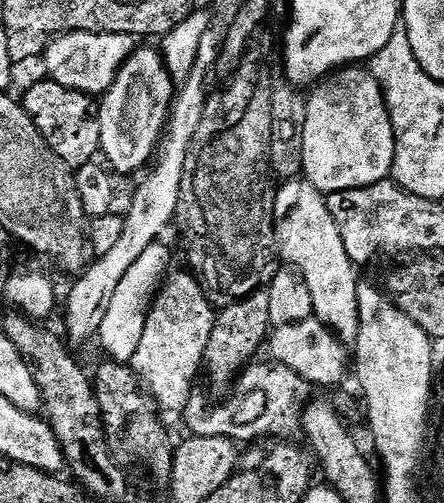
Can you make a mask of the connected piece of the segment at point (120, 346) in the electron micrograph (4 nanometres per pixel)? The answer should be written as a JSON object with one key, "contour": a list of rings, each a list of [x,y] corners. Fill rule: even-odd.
{"contour":[[[156,242],[147,250],[140,252],[106,305],[105,316],[99,328],[98,342],[101,342],[103,348],[108,352],[106,354],[118,363],[133,361],[136,346],[140,344],[140,338],[143,337],[150,305],[153,304],[158,289],[171,267],[169,264],[170,252],[162,245],[162,242]]]}

